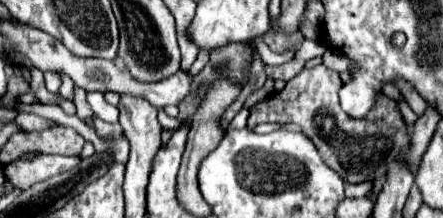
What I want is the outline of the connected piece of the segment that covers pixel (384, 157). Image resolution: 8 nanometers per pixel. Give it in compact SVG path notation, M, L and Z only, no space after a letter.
M325 65L303 69L291 81L287 81L281 91L271 93L249 109L247 127L253 129L259 123L297 123L315 143L323 161L347 183L373 181L387 173L387 167L395 161L395 157L409 147L407 125L397 103L389 97L381 97L365 119L351 119L339 107L339 81L339 73Z

